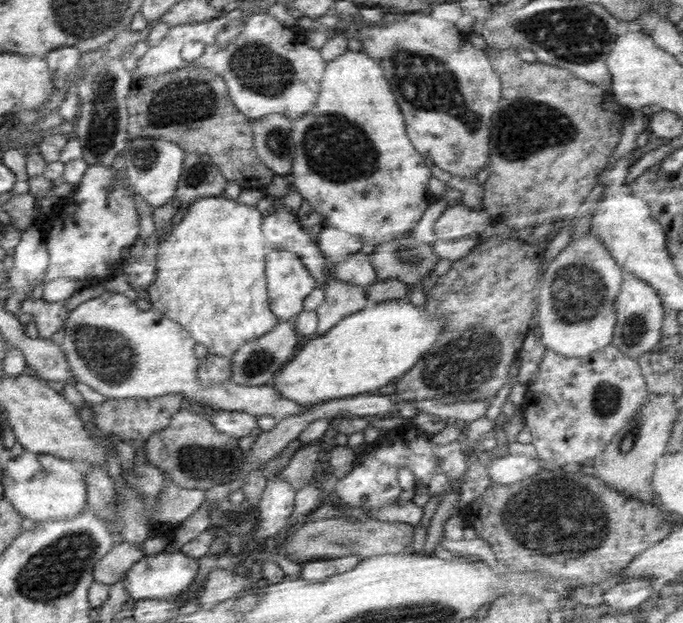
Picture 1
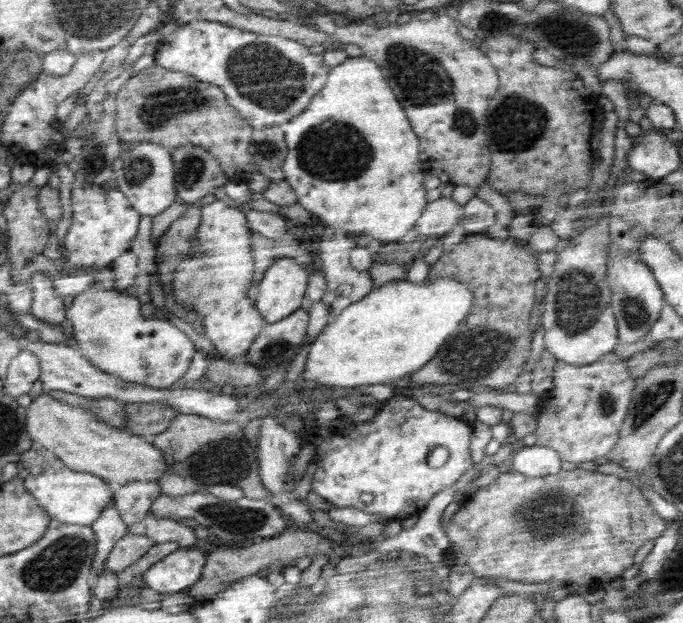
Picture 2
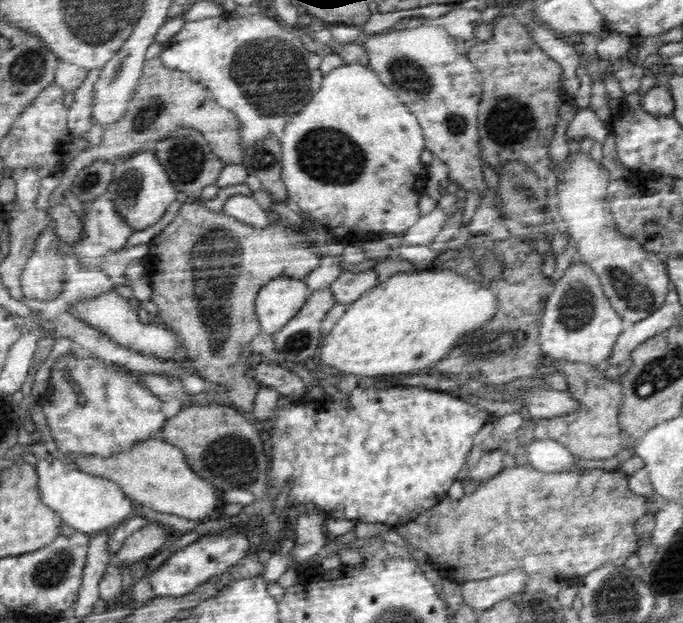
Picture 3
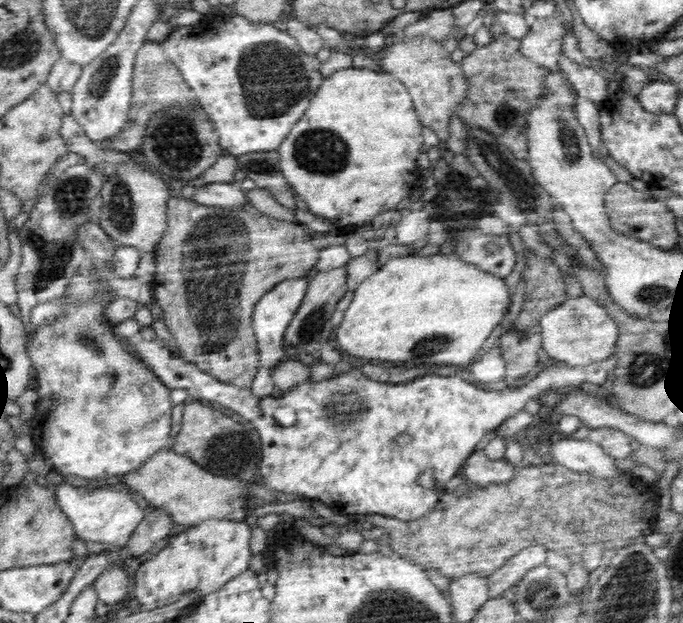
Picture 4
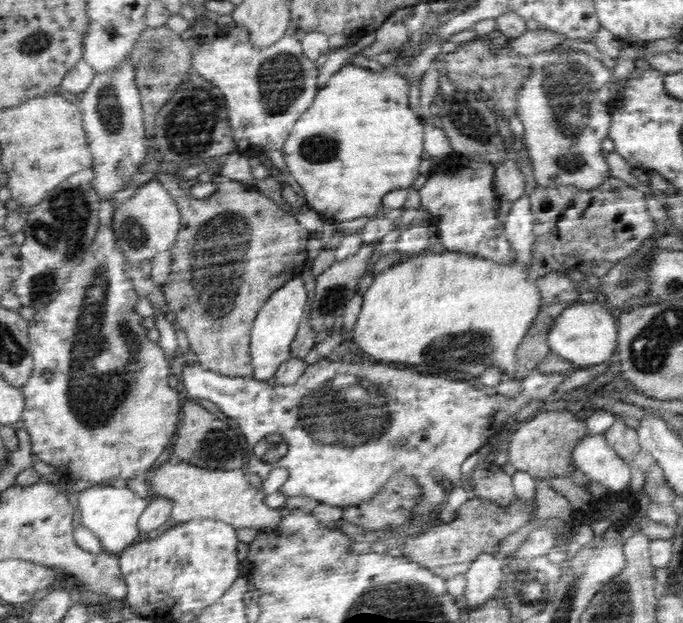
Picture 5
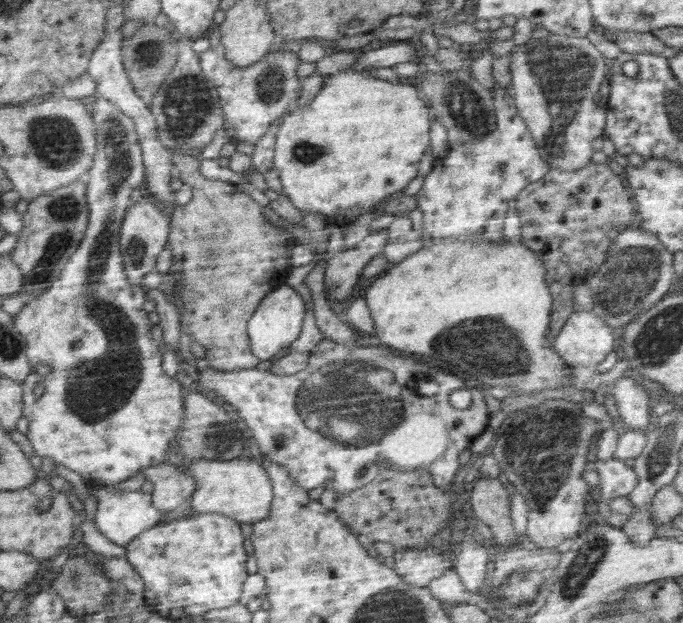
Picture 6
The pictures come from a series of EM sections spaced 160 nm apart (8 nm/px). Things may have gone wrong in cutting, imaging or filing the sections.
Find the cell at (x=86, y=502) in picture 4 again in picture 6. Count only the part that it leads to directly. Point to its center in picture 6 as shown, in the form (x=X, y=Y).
(x=123, y=517)

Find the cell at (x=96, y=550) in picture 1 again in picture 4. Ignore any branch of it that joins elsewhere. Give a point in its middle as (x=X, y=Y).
(x=24, y=589)

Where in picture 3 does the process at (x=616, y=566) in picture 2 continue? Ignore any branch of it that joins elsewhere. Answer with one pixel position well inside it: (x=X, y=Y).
(x=568, y=525)

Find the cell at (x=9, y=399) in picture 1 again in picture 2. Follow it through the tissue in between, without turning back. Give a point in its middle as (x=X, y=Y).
(x=74, y=433)

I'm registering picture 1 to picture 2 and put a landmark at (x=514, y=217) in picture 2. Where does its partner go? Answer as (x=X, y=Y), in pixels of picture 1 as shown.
(x=515, y=219)

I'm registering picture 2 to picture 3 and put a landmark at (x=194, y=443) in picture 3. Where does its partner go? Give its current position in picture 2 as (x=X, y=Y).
(x=194, y=442)

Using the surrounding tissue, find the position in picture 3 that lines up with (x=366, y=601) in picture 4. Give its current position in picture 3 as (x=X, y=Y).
(x=369, y=606)

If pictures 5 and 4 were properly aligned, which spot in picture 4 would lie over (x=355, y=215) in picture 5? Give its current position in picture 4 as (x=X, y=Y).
(x=350, y=215)

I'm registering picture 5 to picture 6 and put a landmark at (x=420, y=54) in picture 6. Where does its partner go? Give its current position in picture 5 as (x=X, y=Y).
(x=414, y=54)

